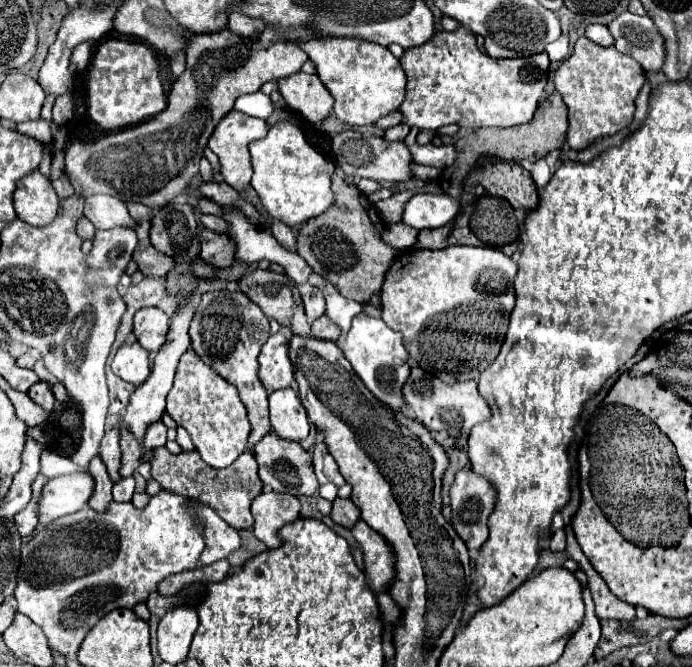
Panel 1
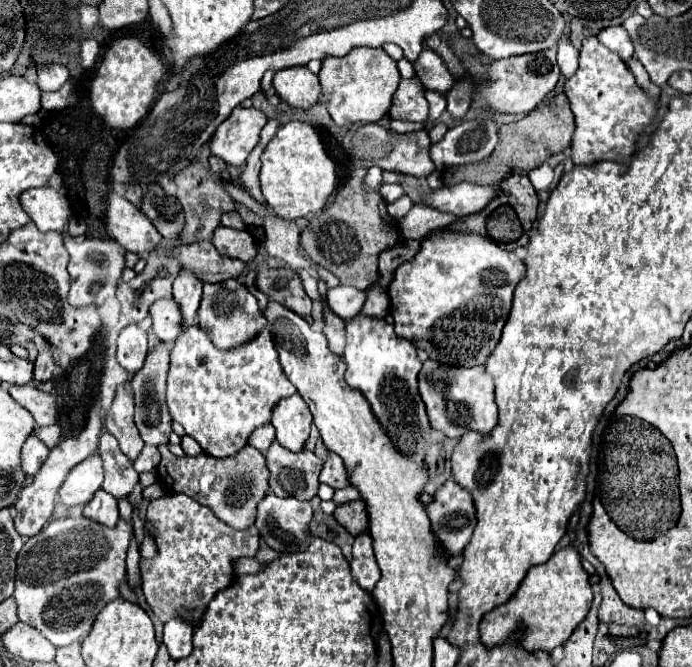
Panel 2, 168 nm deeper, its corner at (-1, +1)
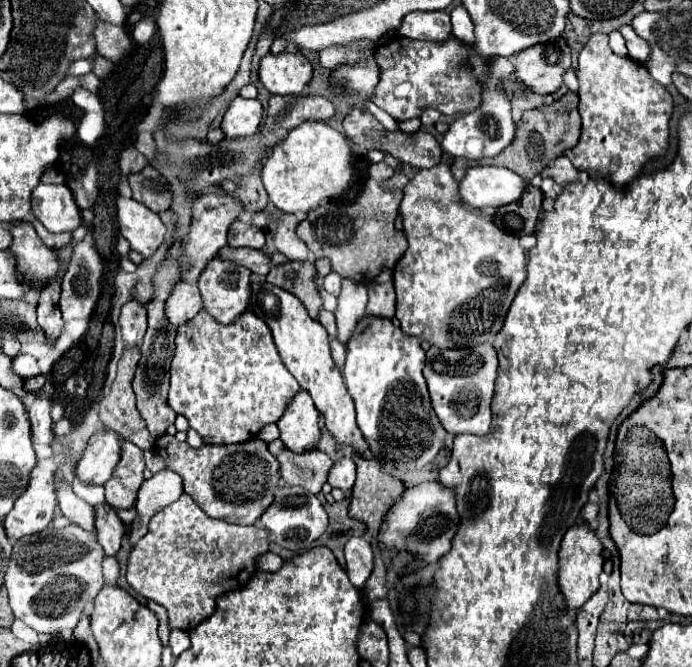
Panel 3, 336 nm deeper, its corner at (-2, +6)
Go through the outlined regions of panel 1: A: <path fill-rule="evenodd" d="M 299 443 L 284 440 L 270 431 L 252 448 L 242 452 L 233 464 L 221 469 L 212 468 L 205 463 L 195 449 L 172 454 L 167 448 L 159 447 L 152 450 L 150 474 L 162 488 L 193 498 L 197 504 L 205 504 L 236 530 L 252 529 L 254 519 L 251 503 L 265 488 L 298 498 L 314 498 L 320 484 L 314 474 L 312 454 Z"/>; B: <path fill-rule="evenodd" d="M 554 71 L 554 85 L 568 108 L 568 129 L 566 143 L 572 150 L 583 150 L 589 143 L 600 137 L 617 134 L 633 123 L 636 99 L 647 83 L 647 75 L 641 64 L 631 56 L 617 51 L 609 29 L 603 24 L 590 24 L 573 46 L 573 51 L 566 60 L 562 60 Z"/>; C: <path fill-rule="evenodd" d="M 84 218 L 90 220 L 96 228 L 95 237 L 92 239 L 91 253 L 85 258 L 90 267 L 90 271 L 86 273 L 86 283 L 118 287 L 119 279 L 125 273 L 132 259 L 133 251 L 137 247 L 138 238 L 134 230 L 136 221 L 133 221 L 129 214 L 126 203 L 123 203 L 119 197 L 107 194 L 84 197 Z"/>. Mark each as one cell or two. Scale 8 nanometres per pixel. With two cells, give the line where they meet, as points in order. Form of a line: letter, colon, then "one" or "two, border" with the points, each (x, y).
A: two, border (251, 448), (257, 464), (258, 477), (265, 487)
B: two, border (583, 35), (597, 44), (603, 46), (613, 45)
C: two, border (133, 228), (129, 226), (115, 226), (96, 231)

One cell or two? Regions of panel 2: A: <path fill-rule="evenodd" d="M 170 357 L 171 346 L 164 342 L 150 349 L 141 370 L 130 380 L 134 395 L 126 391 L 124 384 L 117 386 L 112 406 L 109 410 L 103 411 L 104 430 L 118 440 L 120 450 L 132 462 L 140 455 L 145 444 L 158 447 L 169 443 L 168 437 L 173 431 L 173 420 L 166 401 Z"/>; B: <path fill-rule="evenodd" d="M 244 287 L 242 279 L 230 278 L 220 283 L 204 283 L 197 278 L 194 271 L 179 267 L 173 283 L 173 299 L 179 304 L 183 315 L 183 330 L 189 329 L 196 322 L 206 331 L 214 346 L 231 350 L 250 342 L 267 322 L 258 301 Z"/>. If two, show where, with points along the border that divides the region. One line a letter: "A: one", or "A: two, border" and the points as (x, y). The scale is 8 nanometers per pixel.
A: two, border (133, 395), (133, 419), (137, 431), (145, 443)
B: two, border (205, 283), (202, 286), (200, 302), (196, 311), (195, 319), (197, 321)

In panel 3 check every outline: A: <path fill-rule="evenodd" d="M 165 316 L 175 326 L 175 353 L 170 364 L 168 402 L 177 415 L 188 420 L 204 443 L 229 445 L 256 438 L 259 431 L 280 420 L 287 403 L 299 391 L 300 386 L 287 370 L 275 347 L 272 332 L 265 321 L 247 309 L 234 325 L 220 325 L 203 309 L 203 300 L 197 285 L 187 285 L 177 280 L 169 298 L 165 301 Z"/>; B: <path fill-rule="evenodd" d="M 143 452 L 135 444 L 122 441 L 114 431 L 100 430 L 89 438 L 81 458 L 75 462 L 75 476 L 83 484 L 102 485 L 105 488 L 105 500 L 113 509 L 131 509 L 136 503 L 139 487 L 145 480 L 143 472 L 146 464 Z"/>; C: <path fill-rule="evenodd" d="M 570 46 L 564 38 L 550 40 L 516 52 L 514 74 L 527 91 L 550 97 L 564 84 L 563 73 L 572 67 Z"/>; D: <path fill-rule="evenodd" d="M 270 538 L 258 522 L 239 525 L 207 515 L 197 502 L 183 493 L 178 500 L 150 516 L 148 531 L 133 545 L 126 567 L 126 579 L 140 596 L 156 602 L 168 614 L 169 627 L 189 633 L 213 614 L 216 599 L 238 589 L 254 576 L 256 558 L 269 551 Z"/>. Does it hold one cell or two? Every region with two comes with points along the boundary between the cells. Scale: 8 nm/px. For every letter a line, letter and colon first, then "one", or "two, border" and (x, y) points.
A: two, border (202, 309), (189, 319), (176, 328)
B: two, border (122, 441), (120, 457), (112, 473), (102, 485)
C: one
D: one

